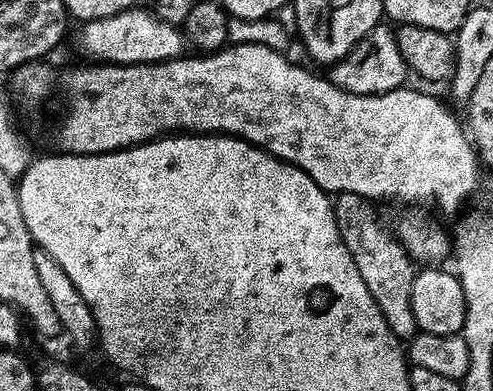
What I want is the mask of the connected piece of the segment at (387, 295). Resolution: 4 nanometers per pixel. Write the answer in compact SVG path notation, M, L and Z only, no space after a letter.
M340 193L334 198L335 218L341 231L341 239L345 247L349 247L349 255L353 255L353 263L361 271L361 279L365 279L365 287L369 287L369 295L373 295L373 303L385 315L385 323L389 323L389 331L400 339L410 339L417 330L413 319L413 279L417 269L410 255L403 250L403 244L390 228L379 222L375 214L376 206L367 198L352 193Z

